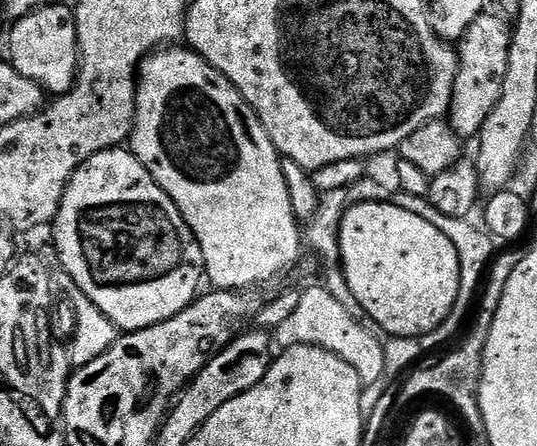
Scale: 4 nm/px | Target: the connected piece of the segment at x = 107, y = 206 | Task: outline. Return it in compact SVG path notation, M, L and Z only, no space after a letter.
M124 146L95 153L95 157L77 167L63 193L59 213L52 221L52 231L61 267L69 274L72 286L82 291L116 325L118 332L159 325L183 313L202 290L201 279L203 283L206 274L199 241L195 241L175 201L163 193L150 171Z

